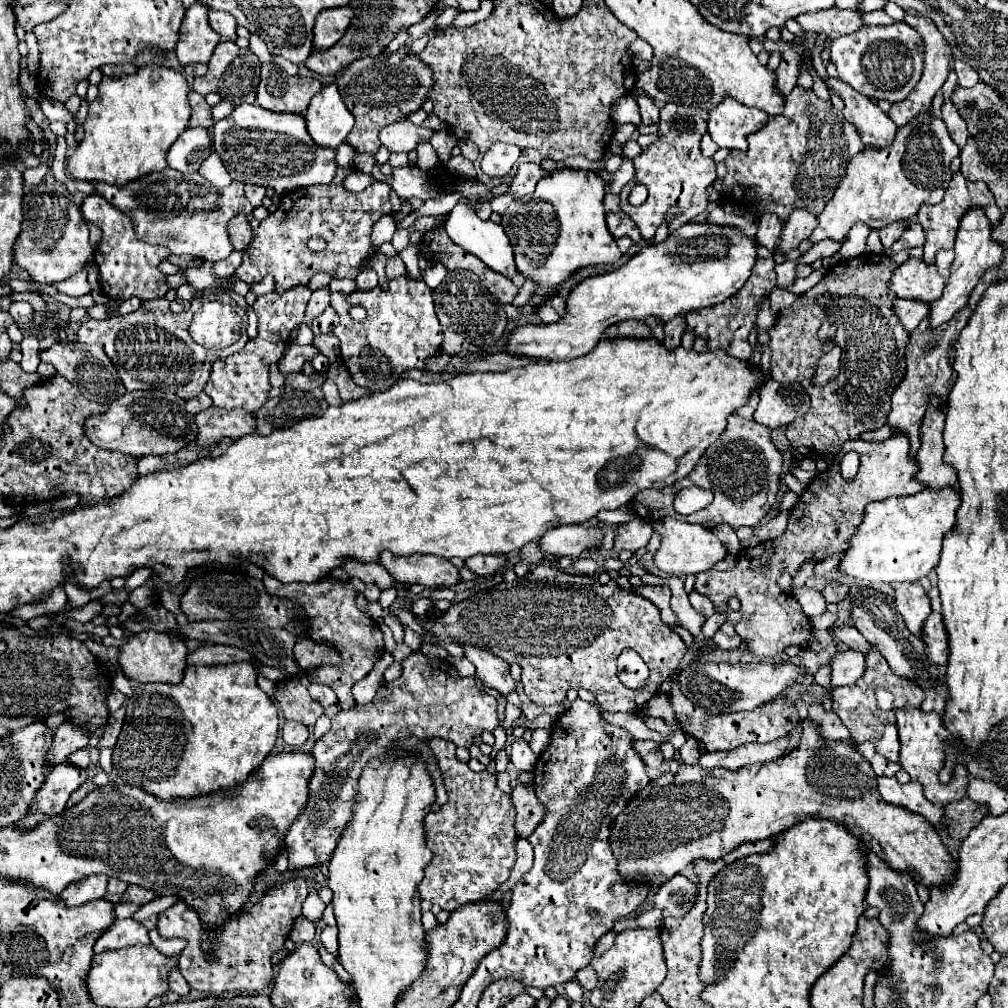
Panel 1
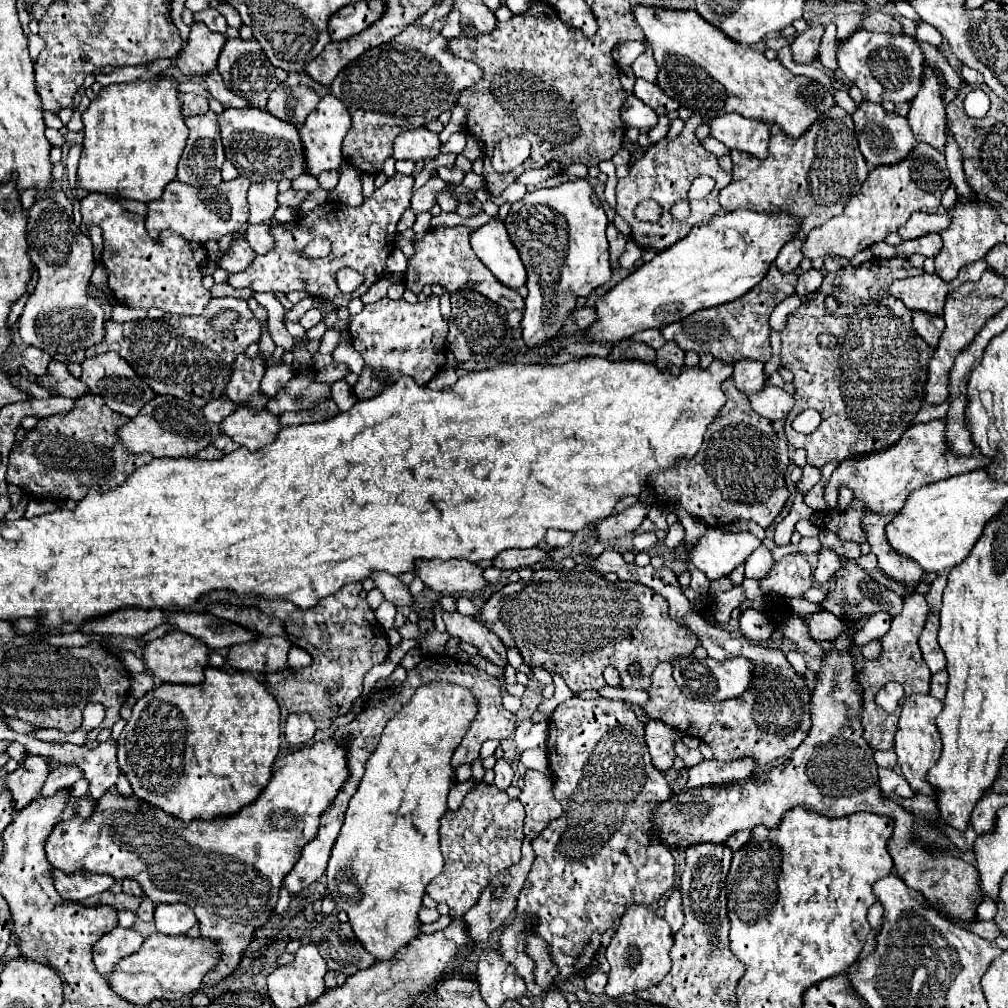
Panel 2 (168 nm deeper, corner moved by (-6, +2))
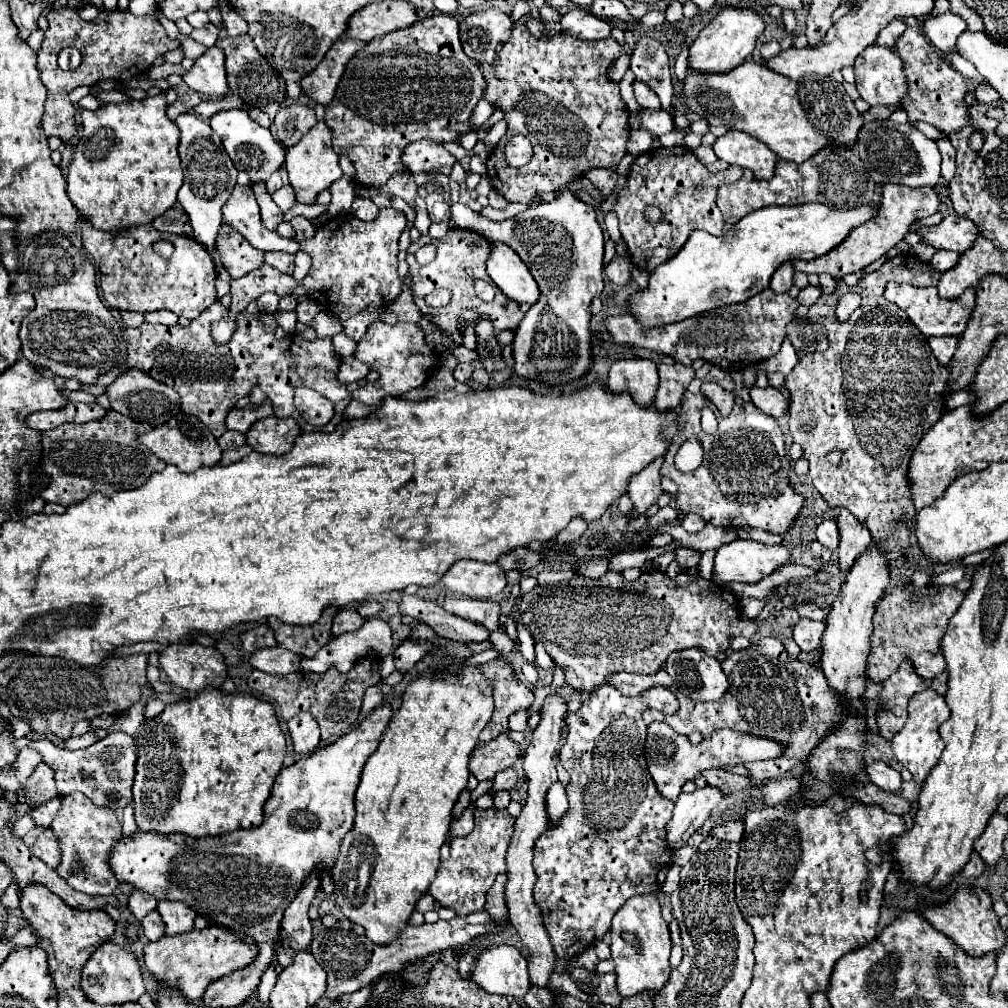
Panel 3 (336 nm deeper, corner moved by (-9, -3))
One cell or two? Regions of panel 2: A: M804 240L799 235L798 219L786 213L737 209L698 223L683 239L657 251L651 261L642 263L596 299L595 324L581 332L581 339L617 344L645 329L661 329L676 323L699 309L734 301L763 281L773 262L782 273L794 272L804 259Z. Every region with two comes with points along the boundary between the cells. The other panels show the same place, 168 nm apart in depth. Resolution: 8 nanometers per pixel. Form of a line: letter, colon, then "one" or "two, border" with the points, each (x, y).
A: two, border (798, 235), (793, 236), (781, 247), (775, 256), (775, 261)

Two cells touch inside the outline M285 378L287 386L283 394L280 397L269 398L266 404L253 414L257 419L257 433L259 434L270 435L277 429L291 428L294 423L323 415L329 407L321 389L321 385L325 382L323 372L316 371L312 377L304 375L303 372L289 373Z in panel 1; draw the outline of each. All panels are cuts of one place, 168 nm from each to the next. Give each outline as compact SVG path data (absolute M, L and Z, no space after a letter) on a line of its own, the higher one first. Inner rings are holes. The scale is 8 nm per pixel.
M316 371L312 377L304 375L303 372L299 373L289 373L288 376L285 376L287 386L301 389L304 391L311 391L315 388L321 388L321 385L325 382L325 377L323 372Z
M286 386L280 397L269 398L266 404L253 414L254 418L257 419L257 433L270 435L272 431L277 429L291 428L294 423L323 415L328 407L328 402L321 388L304 391Z

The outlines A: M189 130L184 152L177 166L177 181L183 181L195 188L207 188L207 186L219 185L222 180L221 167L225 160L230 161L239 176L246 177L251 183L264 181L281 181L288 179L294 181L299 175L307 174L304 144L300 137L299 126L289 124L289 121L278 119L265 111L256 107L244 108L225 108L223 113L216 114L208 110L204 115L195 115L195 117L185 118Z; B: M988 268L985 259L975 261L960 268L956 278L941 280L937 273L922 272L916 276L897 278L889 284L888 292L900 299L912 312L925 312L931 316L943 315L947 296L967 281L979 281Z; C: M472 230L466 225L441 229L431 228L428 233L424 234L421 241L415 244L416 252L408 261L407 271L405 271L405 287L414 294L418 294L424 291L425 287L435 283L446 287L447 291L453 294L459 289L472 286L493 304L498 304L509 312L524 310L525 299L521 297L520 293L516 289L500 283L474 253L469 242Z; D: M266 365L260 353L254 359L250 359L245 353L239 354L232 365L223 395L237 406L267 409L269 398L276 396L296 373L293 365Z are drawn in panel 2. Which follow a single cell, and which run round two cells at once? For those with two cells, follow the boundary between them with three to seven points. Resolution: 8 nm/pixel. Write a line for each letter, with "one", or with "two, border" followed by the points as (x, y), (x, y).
A: two, border (217, 114), (216, 119), (225, 159)
B: one
C: one
D: two, border (267, 367), (259, 386), (268, 398)

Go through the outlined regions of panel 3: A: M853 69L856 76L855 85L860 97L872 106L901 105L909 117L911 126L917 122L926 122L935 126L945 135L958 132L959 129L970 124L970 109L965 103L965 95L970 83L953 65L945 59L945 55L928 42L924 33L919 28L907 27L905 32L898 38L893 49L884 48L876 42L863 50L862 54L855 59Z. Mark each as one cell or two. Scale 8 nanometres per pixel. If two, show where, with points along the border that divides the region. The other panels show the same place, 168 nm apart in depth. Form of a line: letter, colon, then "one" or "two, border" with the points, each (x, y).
A: two, border (891, 50), (898, 55), (905, 76), (907, 91), (900, 104)

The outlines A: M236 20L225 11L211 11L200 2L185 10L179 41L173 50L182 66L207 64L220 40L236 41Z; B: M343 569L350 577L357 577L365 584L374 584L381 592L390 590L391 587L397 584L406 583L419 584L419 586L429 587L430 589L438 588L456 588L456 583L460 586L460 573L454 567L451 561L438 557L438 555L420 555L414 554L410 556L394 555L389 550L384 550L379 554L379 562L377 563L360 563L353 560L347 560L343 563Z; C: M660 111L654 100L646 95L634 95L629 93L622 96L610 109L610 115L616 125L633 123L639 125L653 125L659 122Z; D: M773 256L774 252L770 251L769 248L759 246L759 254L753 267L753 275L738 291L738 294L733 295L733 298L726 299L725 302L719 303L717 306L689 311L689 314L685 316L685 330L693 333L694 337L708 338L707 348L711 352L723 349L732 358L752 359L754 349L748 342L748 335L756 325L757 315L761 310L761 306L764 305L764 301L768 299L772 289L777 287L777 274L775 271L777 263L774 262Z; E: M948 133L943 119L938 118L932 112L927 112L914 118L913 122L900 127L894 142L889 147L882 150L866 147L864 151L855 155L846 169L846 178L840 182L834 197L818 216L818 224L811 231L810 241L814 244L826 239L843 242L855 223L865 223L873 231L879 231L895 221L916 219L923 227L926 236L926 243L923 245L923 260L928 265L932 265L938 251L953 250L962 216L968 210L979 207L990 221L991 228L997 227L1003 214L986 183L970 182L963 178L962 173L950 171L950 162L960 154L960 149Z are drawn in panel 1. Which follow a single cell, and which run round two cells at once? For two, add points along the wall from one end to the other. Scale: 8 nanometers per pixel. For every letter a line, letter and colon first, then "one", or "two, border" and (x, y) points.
A: two, border (209, 10), (207, 13), (207, 23), (221, 39)
B: two, border (379, 561), (388, 572), (397, 583)
C: two, border (634, 95), (639, 110), (641, 124)
D: one
E: two, border (953, 173), (943, 199), (932, 205), (923, 204), (917, 211), (916, 218)

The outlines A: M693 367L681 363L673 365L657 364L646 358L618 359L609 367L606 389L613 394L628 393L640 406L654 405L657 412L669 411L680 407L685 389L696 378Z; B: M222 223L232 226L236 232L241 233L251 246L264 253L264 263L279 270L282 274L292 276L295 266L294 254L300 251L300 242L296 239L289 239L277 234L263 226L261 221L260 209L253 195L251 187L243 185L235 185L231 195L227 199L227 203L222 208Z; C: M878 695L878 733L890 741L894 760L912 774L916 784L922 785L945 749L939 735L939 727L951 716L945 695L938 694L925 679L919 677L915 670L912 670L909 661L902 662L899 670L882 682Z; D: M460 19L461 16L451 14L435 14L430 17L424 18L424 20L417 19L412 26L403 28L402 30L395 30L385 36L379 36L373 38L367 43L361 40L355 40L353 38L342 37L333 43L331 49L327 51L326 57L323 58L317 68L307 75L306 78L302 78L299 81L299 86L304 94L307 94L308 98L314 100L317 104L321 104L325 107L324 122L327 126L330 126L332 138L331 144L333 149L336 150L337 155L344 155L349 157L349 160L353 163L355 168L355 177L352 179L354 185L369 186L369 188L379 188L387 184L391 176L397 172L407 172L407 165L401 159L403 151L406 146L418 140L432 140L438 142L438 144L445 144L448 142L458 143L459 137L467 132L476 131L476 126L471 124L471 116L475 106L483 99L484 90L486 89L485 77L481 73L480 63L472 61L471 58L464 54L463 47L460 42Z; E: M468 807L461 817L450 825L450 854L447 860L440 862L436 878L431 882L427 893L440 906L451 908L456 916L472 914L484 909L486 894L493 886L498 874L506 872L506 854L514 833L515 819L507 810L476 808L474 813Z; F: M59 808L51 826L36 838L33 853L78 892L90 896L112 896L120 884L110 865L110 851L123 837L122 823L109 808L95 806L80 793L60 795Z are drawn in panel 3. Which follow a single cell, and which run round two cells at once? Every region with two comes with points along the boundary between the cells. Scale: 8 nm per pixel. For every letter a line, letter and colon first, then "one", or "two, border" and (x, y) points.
A: two, border (659, 364), (656, 367), (658, 382), (654, 404)
B: two, border (264, 253), (284, 251), (293, 255)
C: two, border (928, 684), (925, 689), (917, 691), (908, 700), (906, 721), (889, 740)
D: two, border (366, 43), (344, 66), (331, 101), (325, 107)
E: two, border (474, 813), (471, 831), (466, 835), (457, 836), (449, 840)
F: two, border (50, 826), (52, 833), (58, 841), (60, 851), (56, 869)

